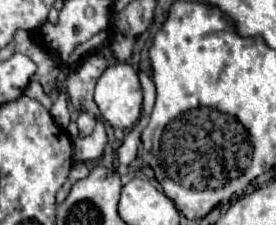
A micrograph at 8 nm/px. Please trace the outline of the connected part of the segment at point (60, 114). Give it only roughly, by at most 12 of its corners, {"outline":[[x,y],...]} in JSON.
{"outline":[[61,90],[50,113],[64,129],[71,122],[68,99]]}

